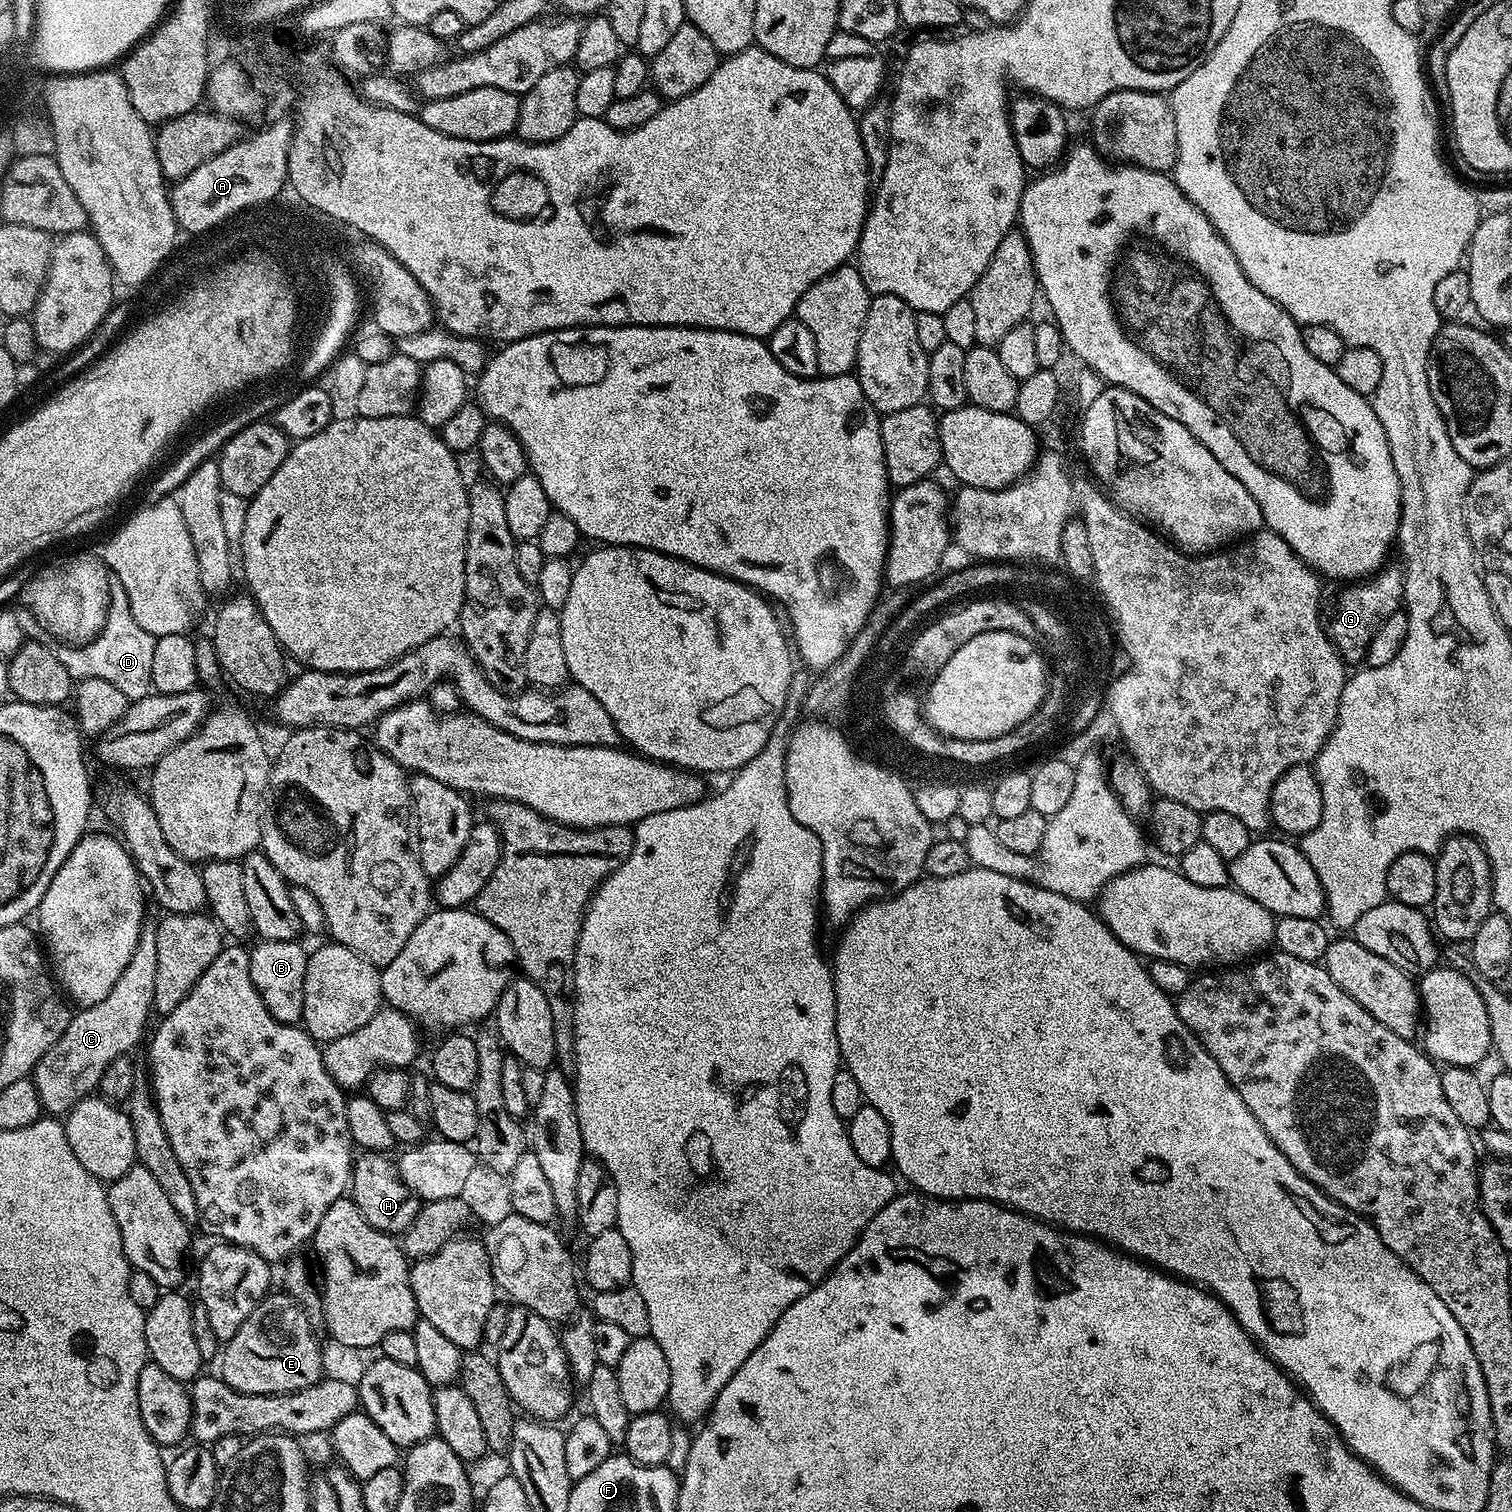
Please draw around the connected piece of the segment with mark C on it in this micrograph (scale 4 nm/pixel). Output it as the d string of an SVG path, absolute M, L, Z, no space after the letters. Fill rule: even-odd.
M144 926L134 948L130 962L110 989L110 994L94 1005L81 1007L69 1019L66 1030L30 1073L36 1085L41 1109L49 1117L60 1118L72 1111L80 1100L99 1089L102 1073L114 1058L129 1055L132 1047L143 1041L148 1015L153 1015L154 978L158 978L158 938L155 927ZM144 1036L144 1037L143 1037Z

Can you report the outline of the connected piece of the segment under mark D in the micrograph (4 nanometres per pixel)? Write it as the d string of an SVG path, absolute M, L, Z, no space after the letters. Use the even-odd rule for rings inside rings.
M132 616L122 619L122 640L116 640L116 644L94 644L88 650L80 650L80 652L64 650L59 661L66 666L67 672L74 680L86 677L103 678L106 682L113 682L130 702L148 696L153 689L151 663L154 662L156 637L148 640L151 635L144 636L146 630L141 628L136 631L136 636L132 636L132 623L134 623ZM124 632L128 632L128 640L124 640Z

